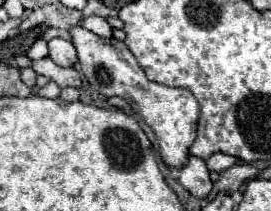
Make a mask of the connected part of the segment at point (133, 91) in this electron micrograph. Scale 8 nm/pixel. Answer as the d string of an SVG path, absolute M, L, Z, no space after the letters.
M71 28L73 44L79 54L81 72L103 96L121 96L125 98L133 110L145 120L145 124L155 132L159 140L159 154L167 166L181 168L189 158L189 146L197 136L197 118L199 118L199 104L195 96L185 88L171 88L157 82L147 80L143 68L137 64L135 56L127 48L125 42L115 38L101 38L85 28Z

